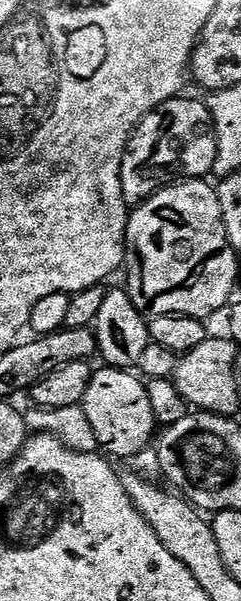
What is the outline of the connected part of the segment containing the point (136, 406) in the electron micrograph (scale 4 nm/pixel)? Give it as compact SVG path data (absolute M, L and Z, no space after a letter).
M104 366L102 370L92 374L81 406L85 417L89 417L89 425L93 425L93 433L100 448L116 460L131 459L141 454L150 443L152 446L156 438L157 424L153 405L149 405L149 393L138 374L117 367Z

